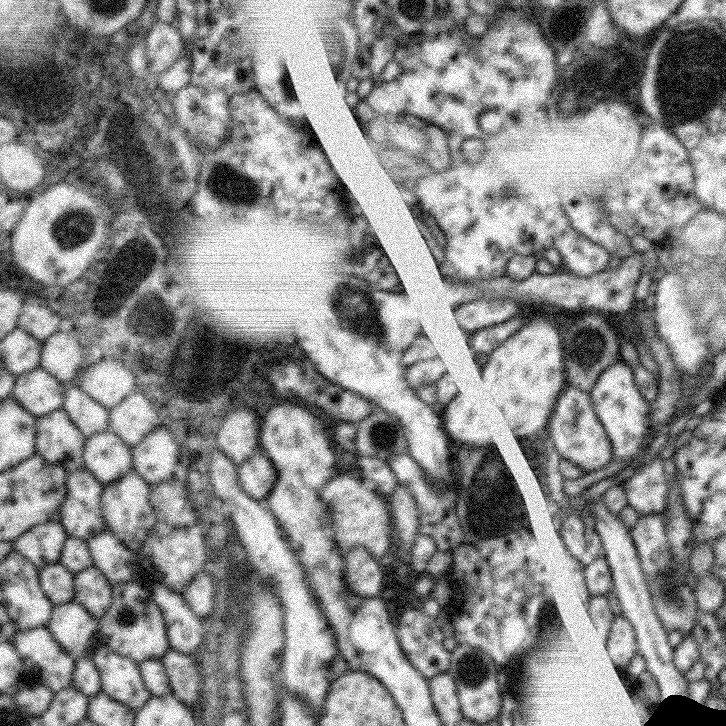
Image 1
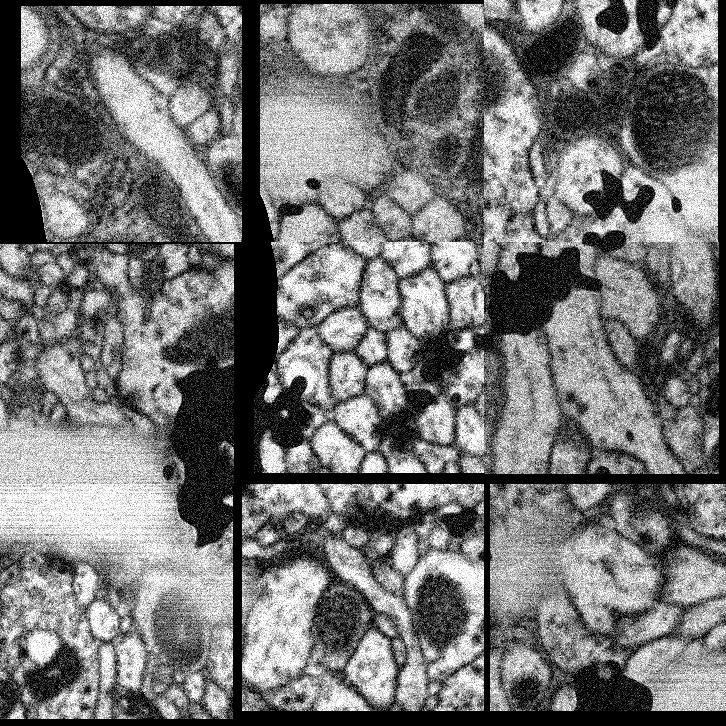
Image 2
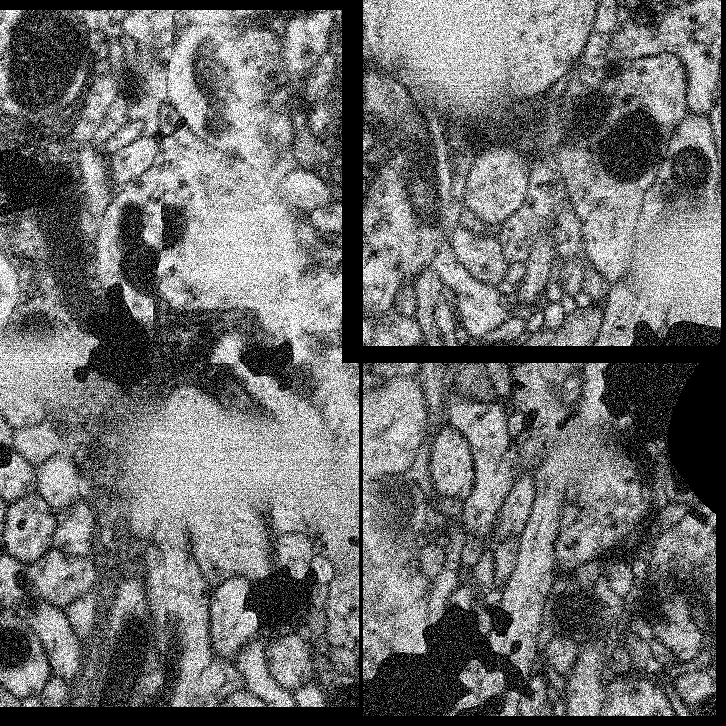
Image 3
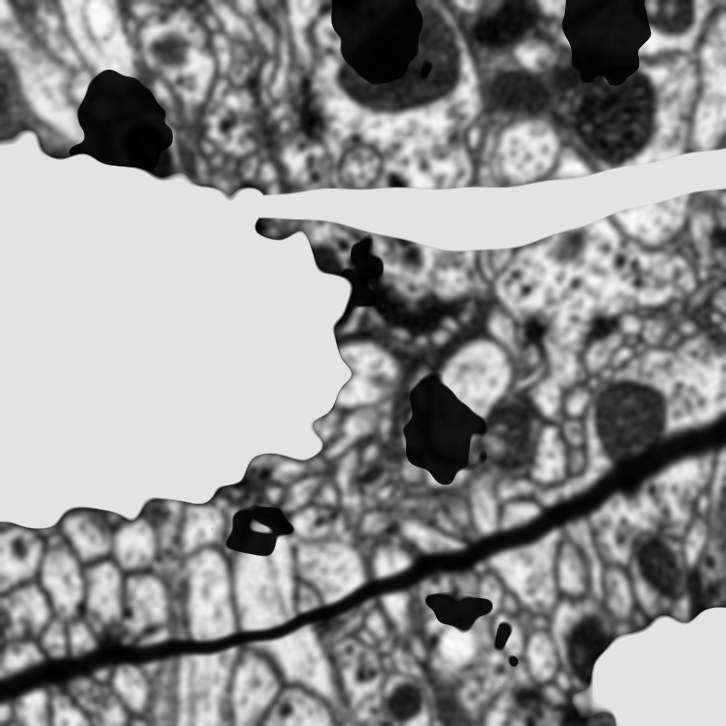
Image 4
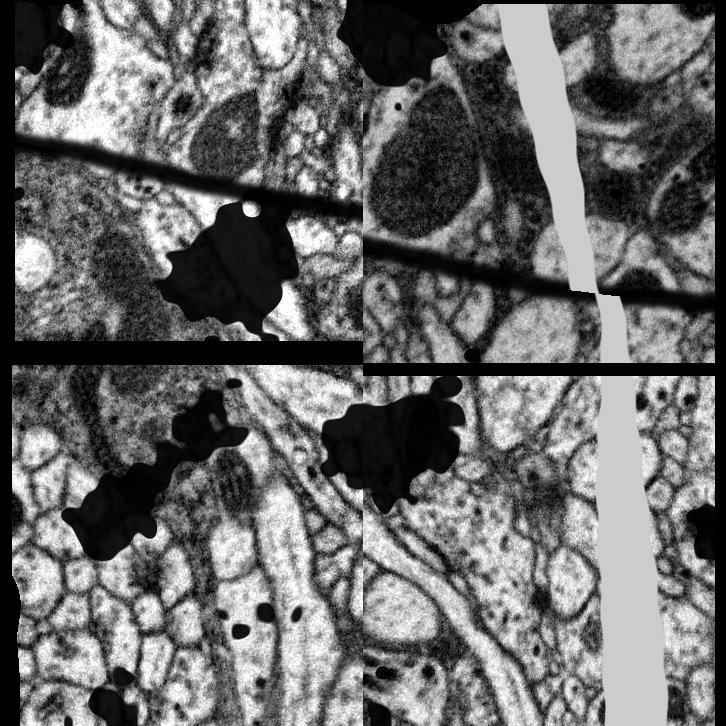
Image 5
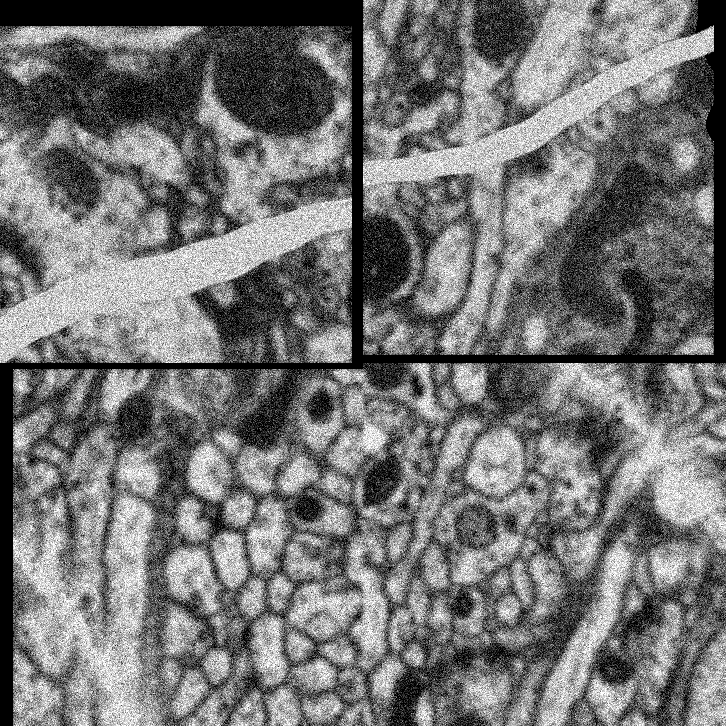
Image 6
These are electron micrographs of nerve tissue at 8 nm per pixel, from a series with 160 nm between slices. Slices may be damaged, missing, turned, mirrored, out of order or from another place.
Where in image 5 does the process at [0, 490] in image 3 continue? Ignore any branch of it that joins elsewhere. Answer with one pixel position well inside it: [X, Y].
[149, 610]

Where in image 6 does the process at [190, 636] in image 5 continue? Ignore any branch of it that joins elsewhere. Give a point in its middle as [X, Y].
[196, 522]

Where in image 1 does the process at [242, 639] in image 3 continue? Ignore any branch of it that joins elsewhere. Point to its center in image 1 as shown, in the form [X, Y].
[363, 577]

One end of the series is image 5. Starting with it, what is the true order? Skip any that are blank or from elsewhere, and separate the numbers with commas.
5, 6, 4, 2, 1, 3

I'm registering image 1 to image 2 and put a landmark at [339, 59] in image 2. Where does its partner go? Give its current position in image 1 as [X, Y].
[51, 258]

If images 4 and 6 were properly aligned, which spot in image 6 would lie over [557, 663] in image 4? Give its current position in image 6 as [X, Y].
[456, 620]

